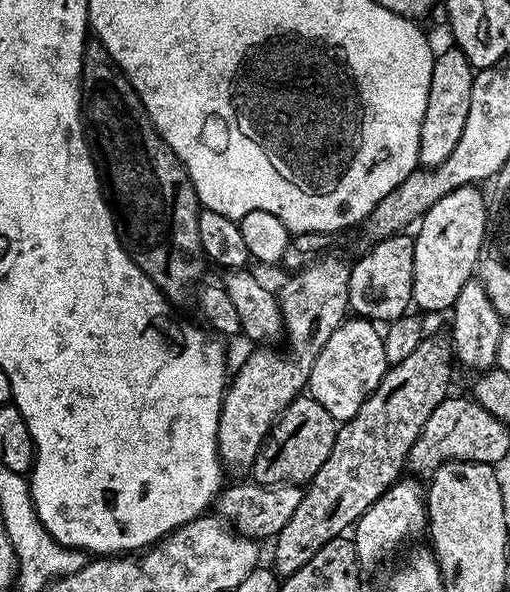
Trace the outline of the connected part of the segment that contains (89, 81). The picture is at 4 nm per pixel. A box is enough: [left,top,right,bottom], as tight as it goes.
[82,41,208,300]

